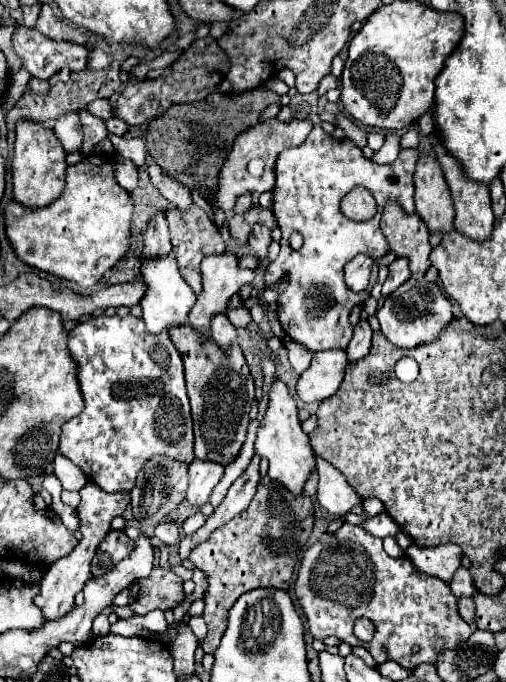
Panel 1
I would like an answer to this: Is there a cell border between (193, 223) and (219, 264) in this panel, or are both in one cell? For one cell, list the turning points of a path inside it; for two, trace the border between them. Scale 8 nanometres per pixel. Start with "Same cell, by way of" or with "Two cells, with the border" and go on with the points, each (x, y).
Two cells, with the border (197, 295), (202, 290), (200, 265), (203, 258), (221, 253), (228, 248)

